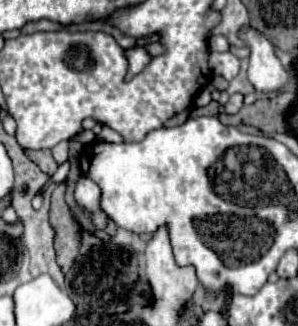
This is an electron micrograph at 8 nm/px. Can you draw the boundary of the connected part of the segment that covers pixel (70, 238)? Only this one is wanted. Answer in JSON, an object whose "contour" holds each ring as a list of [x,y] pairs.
{"contour":[[[58,184],[58,188],[52,194],[52,208],[50,208],[50,224],[56,232],[54,246],[56,256],[62,272],[68,272],[76,260],[78,244],[80,244],[80,224],[72,216],[70,208],[64,202],[64,184]]]}

